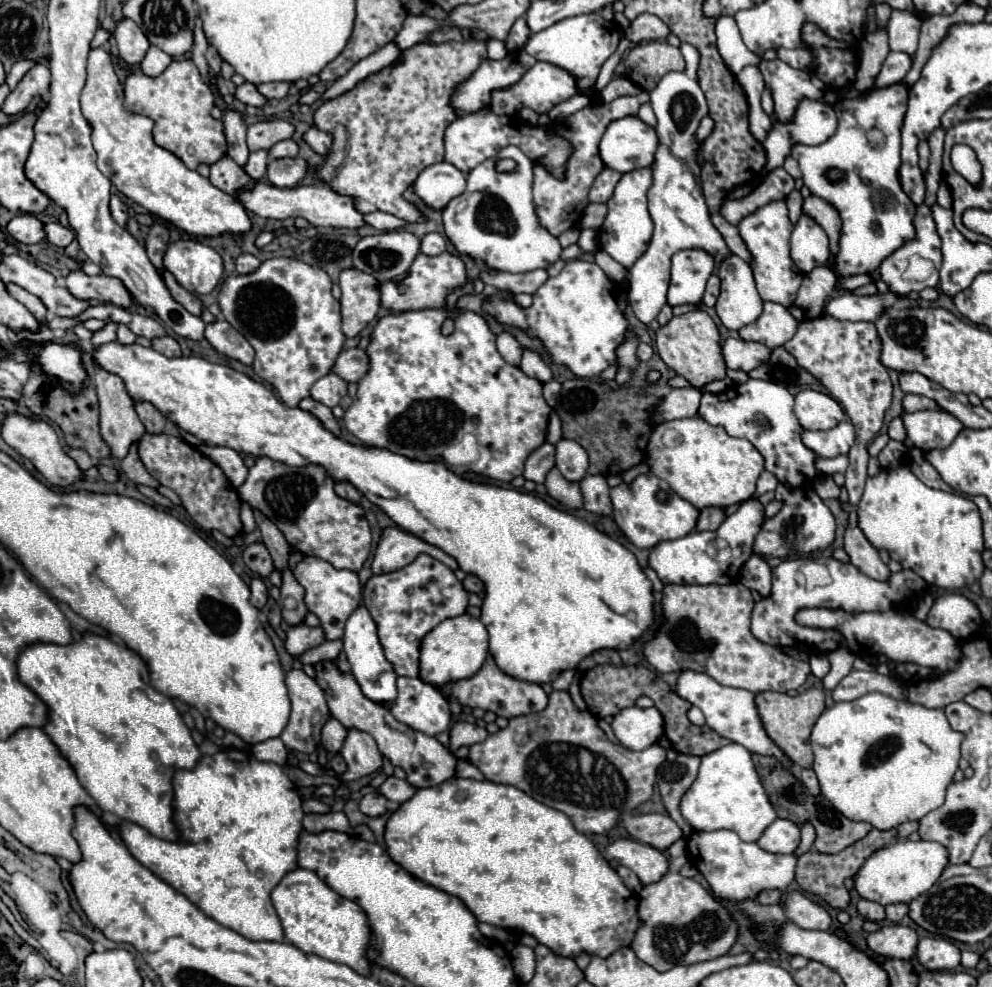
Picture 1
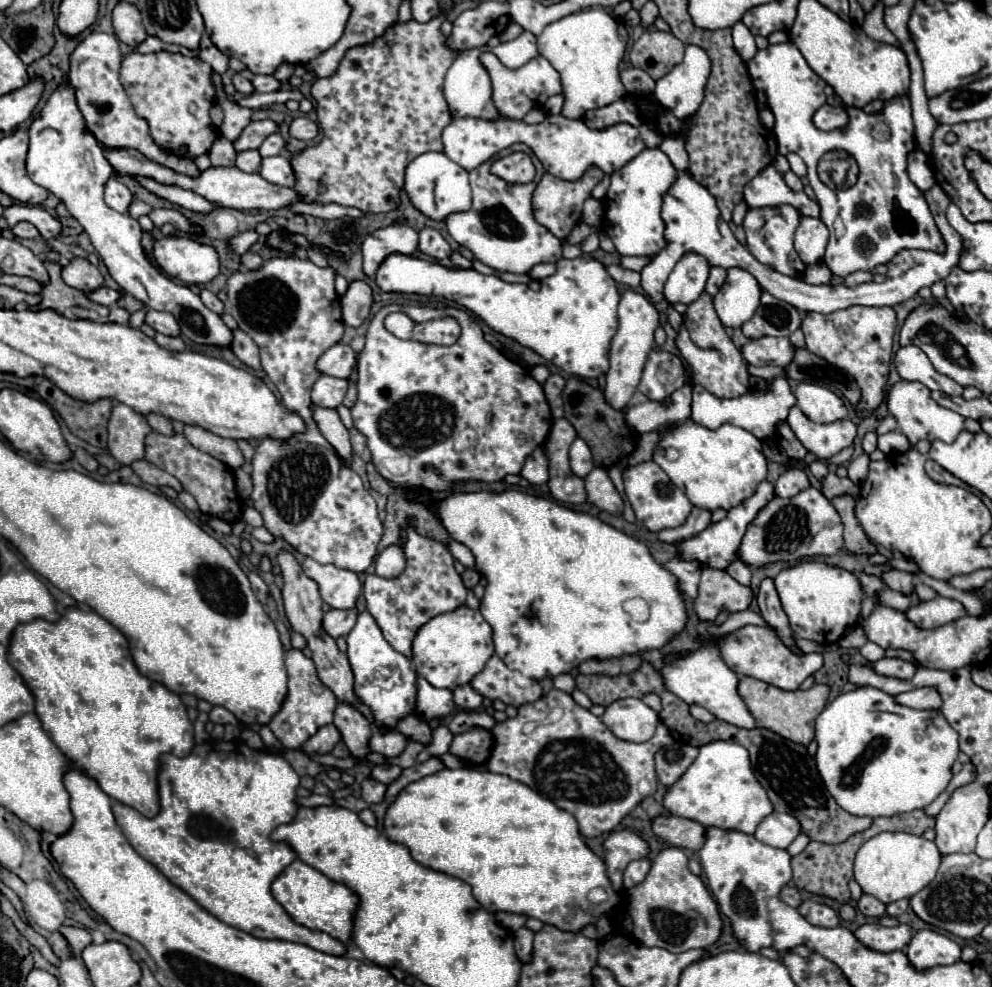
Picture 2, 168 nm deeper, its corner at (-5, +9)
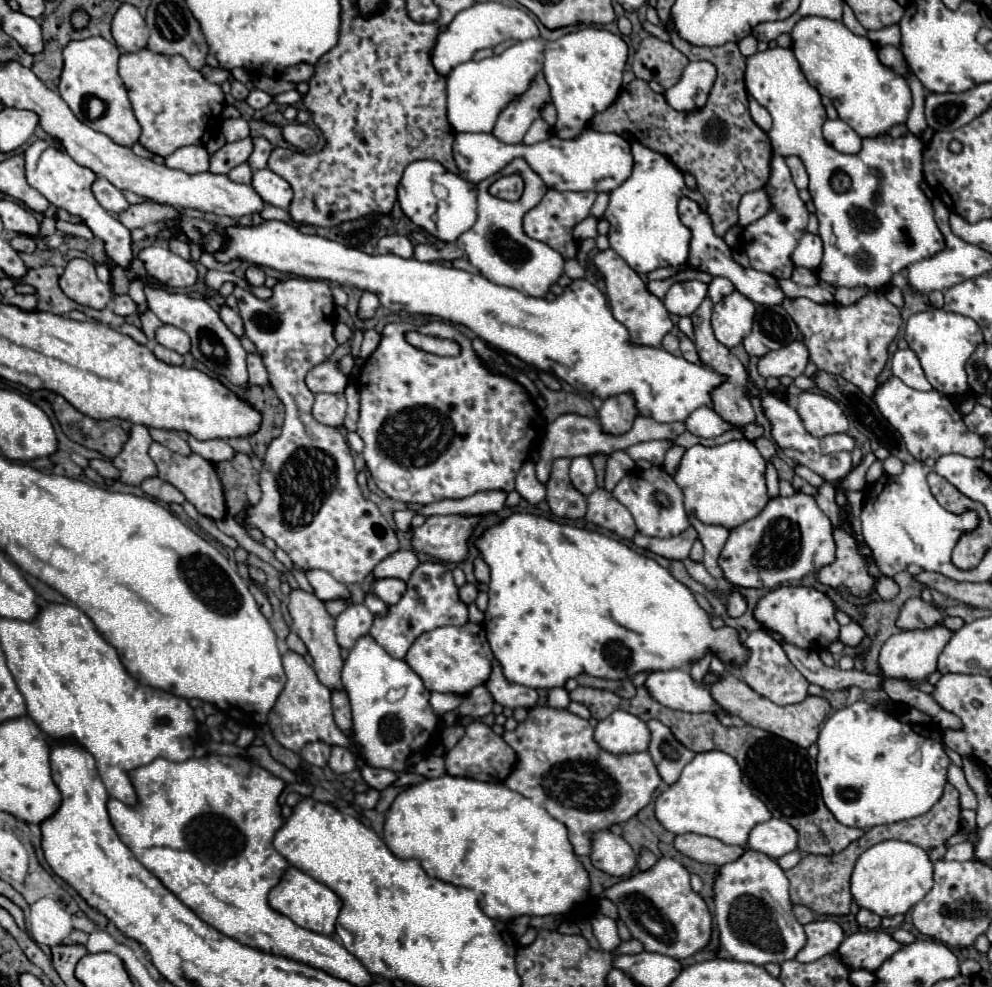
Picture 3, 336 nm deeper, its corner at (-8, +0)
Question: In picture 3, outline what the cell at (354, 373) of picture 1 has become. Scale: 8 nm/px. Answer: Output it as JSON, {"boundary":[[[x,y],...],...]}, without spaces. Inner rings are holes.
{"boundary":[[[324,361],[306,375],[306,387],[312,393],[344,393],[348,377],[338,369],[336,363]]]}

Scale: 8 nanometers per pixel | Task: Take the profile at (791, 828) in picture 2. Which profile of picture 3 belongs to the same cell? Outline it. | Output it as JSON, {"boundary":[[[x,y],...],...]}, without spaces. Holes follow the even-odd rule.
{"boundary":[[[768,819],[764,823],[758,823],[748,837],[748,847],[754,851],[760,851],[768,855],[770,859],[778,859],[790,851],[794,851],[798,845],[798,835],[794,827],[790,827],[782,819]]]}

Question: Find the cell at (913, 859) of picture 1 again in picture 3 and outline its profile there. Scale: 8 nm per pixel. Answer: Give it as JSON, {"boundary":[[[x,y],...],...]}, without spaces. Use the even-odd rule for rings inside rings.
{"boundary":[[[880,841],[866,849],[854,867],[850,889],[854,901],[880,915],[904,915],[912,909],[932,887],[932,861],[926,851],[906,841]]]}

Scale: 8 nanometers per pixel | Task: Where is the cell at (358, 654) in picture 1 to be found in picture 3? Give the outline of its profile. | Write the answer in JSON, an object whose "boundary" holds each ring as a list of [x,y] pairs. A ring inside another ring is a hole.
{"boundary":[[[364,635],[352,647],[344,663],[342,685],[352,705],[352,731],[348,739],[358,749],[360,757],[370,767],[390,769],[394,773],[402,773],[414,767],[420,761],[420,757],[416,755],[428,749],[426,745],[432,745],[436,739],[438,717],[428,703],[430,691],[424,687],[422,679],[408,667],[408,663],[390,657],[370,635]],[[402,687],[402,699],[386,699],[388,691]]]}

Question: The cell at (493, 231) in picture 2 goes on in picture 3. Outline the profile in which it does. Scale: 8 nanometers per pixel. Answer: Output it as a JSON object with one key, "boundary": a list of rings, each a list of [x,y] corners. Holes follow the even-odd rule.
{"boundary":[[[514,159],[500,173],[496,173],[496,175],[492,175],[492,177],[478,183],[478,221],[474,223],[472,229],[462,233],[460,239],[456,241],[456,245],[468,255],[468,261],[488,281],[492,281],[496,285],[512,287],[512,289],[528,295],[528,297],[546,297],[550,287],[564,273],[562,255],[558,255],[558,251],[554,251],[546,243],[538,243],[538,241],[530,239],[522,231],[522,219],[524,219],[526,211],[536,207],[542,201],[546,191],[548,191],[546,185],[528,167],[528,163],[524,159]],[[506,175],[520,175],[522,181],[524,181],[524,193],[518,201],[502,201],[502,199],[496,199],[488,193],[488,187],[496,179],[506,177]]]}

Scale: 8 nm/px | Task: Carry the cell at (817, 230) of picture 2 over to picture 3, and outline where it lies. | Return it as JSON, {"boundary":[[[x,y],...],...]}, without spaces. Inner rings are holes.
{"boundary":[[[804,233],[800,239],[796,251],[792,253],[794,265],[806,267],[806,269],[818,269],[818,263],[822,261],[822,241],[818,235]]]}

